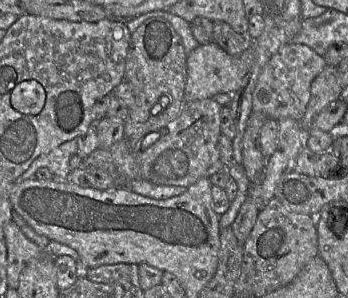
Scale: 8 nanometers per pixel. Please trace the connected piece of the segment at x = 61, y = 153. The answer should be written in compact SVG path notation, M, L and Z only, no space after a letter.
M75 138L59 145L47 154L38 156L29 168L17 178L16 183L35 179L36 171L42 167L48 168L54 175L54 178L66 180L70 173L70 160L73 156L77 155L77 151L78 143Z

